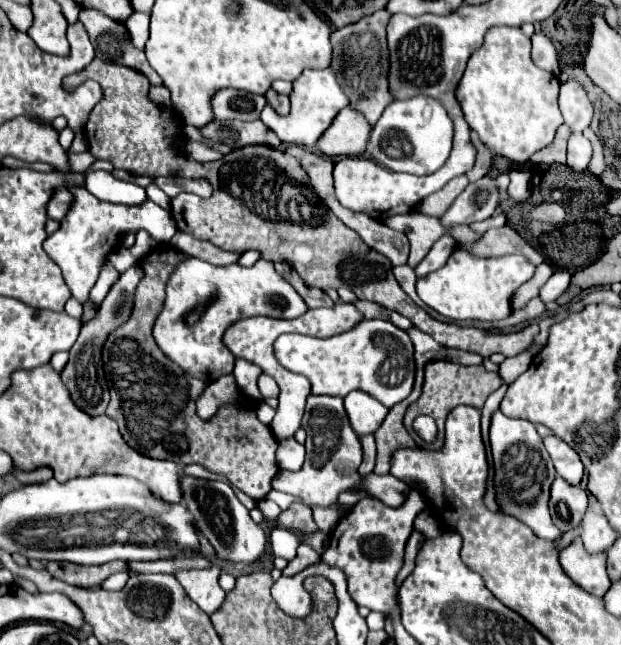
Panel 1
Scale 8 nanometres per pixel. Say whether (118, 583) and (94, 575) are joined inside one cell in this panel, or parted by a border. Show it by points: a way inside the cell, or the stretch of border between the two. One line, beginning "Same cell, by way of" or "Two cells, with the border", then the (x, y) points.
Two cells, with the border (99, 588), (99, 586), (102, 584), (102, 581), (104, 581), (104, 579), (107, 579), (110, 575), (113, 575), (114, 573), (130, 573)

